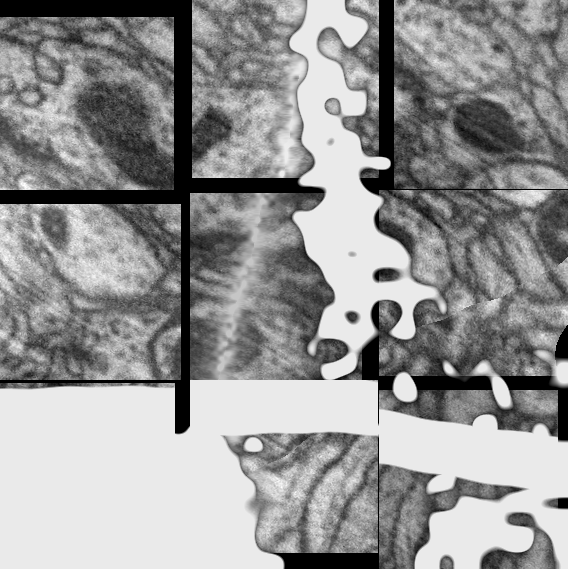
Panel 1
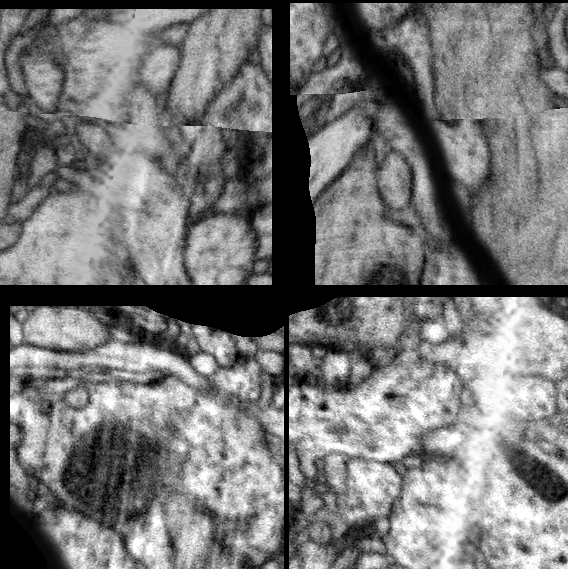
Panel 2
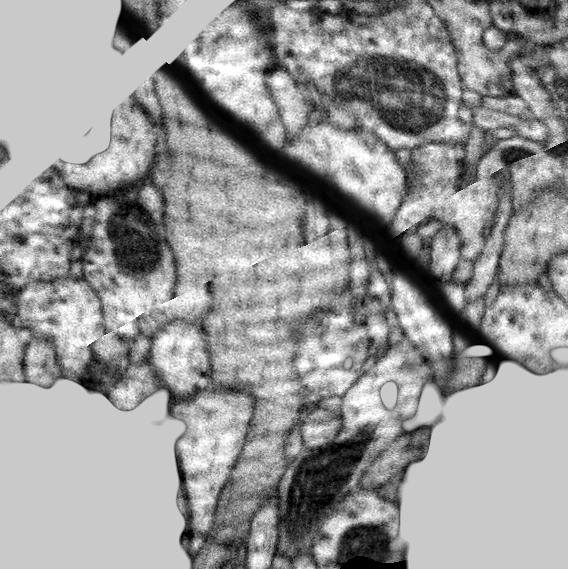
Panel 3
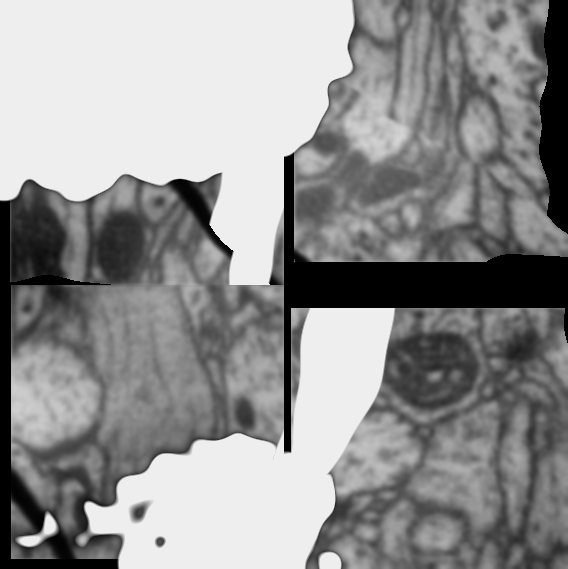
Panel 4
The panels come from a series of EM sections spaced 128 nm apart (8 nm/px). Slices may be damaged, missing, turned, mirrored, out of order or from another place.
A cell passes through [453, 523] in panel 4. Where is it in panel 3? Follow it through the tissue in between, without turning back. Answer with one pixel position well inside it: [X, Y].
[445, 248]

